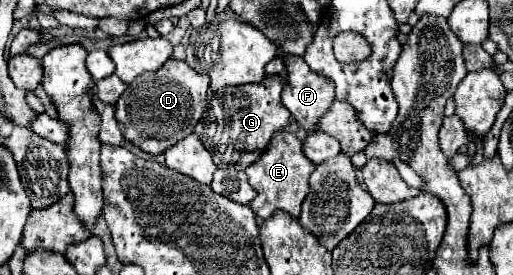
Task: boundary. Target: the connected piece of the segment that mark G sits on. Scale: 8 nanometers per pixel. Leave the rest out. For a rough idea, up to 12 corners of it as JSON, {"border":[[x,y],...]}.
{"border":[[284,82],[210,92],[194,132],[216,164],[260,156],[288,126]]}

